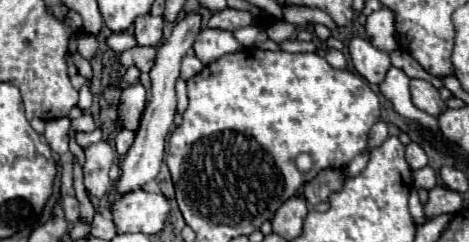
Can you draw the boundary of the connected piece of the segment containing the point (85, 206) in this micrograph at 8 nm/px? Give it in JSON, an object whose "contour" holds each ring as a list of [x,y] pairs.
{"contour":[[[73,156],[73,162],[73,187],[75,190],[75,197],[77,197],[79,201],[80,218],[83,221],[92,222],[95,209],[89,200],[88,193],[84,186],[83,170],[75,156]]]}

